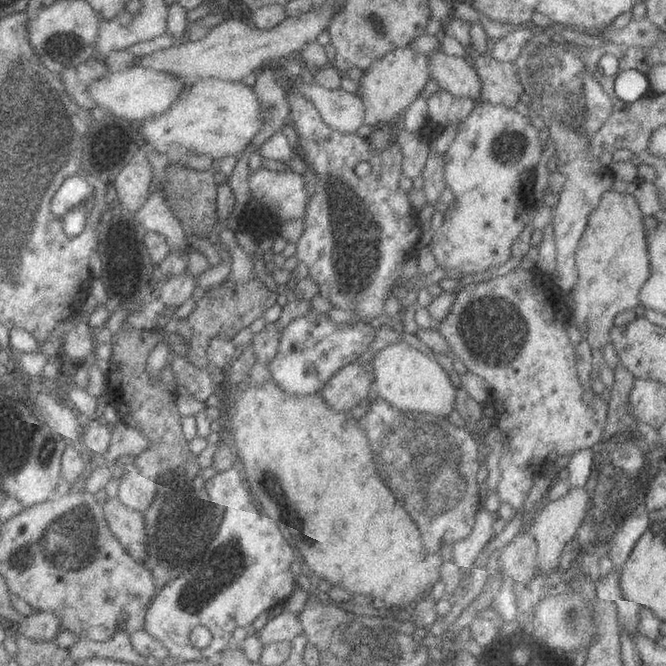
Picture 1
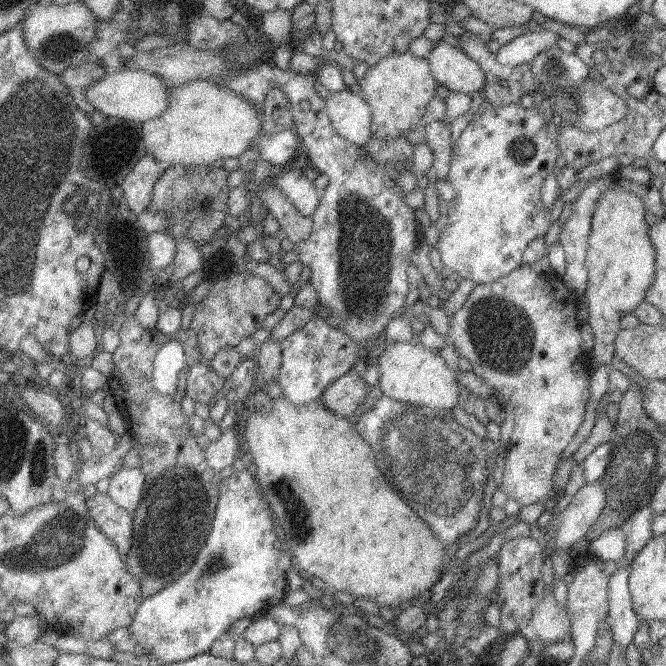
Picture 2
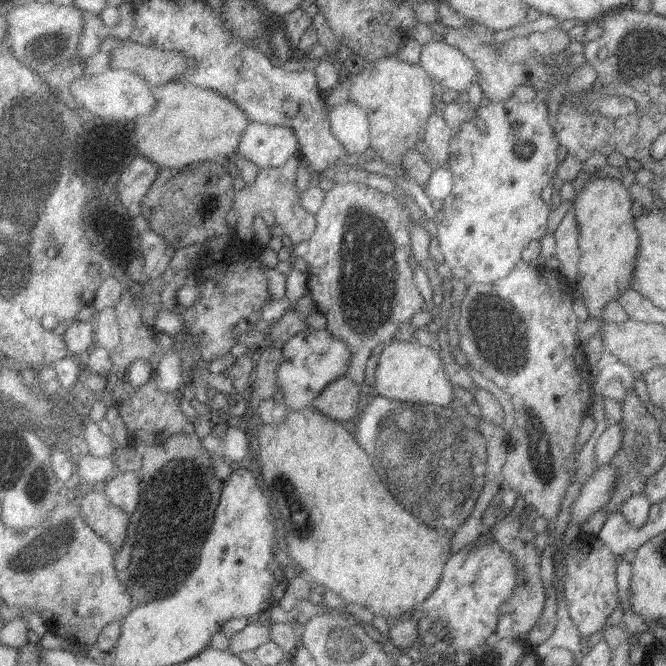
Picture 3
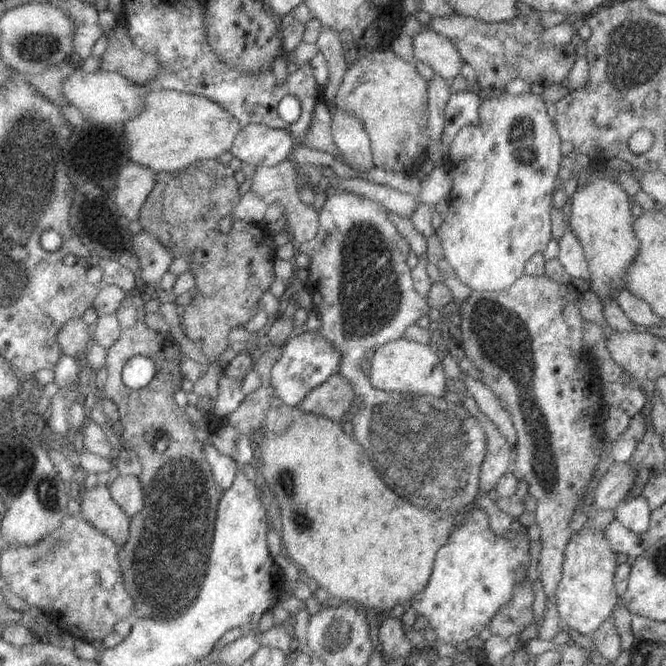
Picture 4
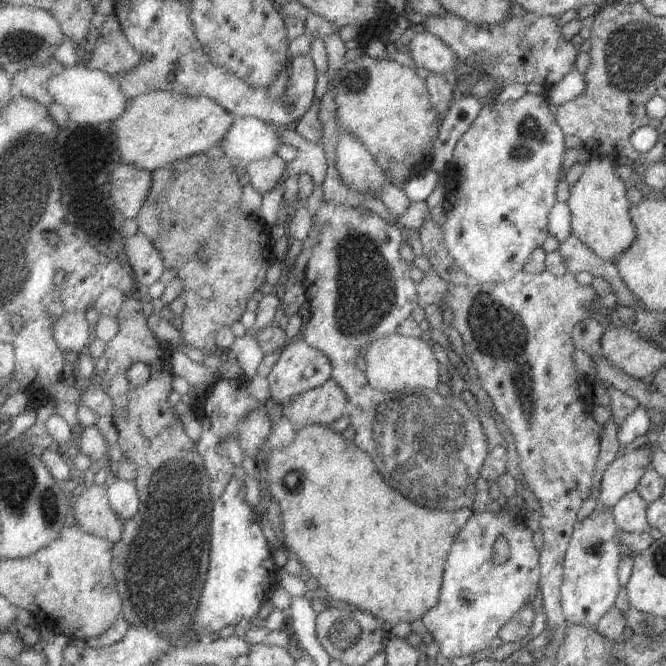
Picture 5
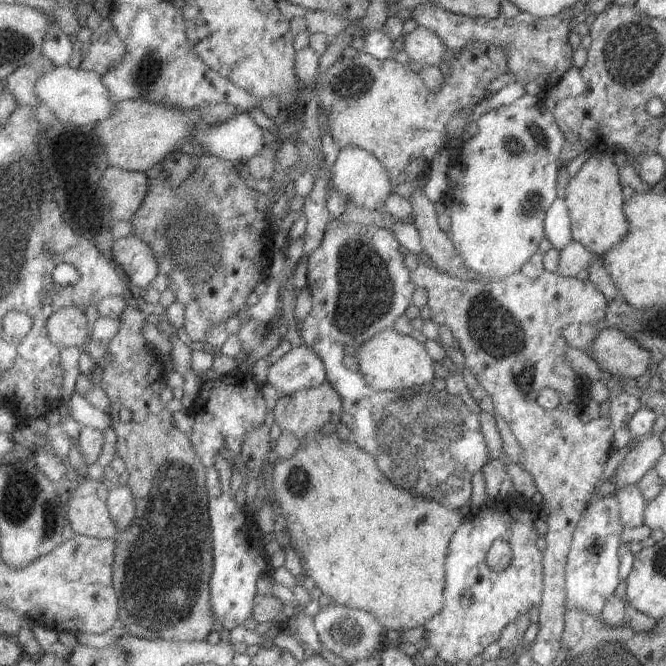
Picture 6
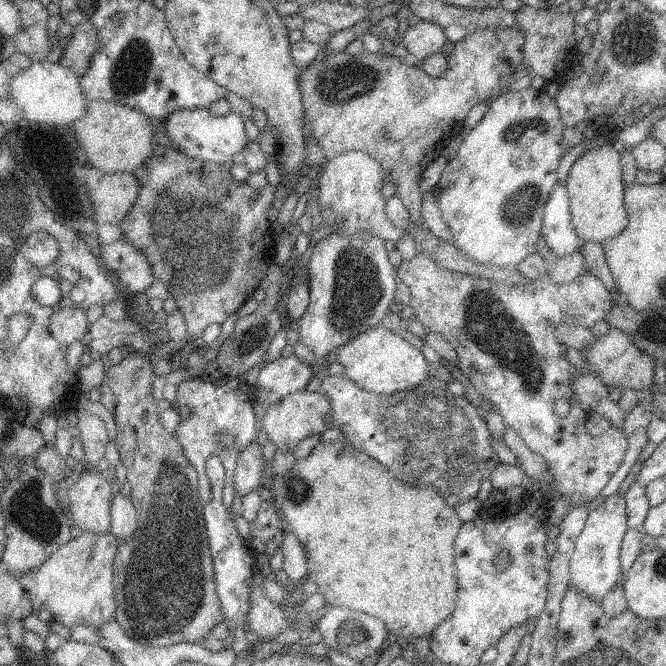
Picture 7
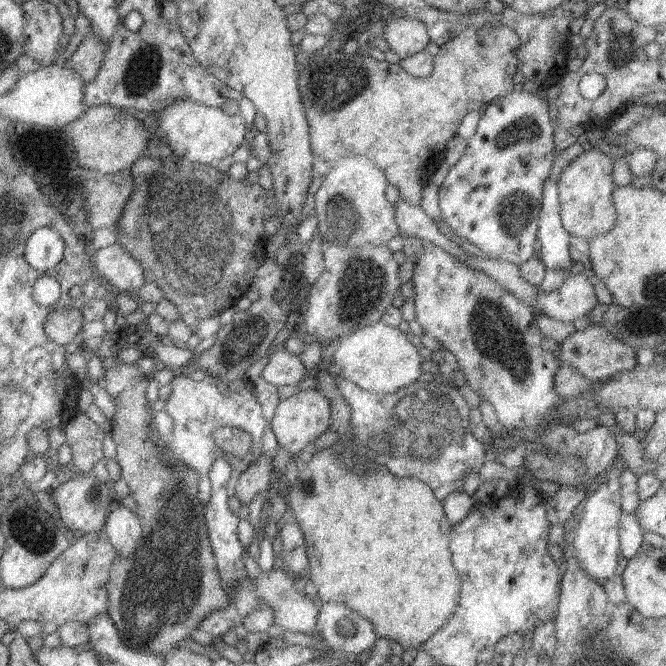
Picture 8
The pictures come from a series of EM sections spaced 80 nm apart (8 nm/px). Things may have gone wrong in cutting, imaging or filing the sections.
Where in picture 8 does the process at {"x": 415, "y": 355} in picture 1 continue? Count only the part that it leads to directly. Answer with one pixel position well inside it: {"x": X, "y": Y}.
{"x": 380, "y": 359}

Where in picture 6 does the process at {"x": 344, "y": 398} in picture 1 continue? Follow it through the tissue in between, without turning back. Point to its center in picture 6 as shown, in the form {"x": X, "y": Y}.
{"x": 300, "y": 413}

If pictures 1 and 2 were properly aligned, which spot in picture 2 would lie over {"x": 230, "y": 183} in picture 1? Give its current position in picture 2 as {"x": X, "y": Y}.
{"x": 239, "y": 186}

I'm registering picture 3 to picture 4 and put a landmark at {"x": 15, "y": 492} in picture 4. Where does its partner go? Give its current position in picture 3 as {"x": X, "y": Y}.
{"x": 9, "y": 494}

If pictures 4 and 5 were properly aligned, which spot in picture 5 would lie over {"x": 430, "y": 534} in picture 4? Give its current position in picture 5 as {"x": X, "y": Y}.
{"x": 439, "y": 541}

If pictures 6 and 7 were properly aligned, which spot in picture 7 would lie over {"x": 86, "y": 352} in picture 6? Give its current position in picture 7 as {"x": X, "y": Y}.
{"x": 89, "y": 349}

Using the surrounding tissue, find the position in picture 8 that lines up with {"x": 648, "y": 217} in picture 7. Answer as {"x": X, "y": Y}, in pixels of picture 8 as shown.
{"x": 642, "y": 222}

